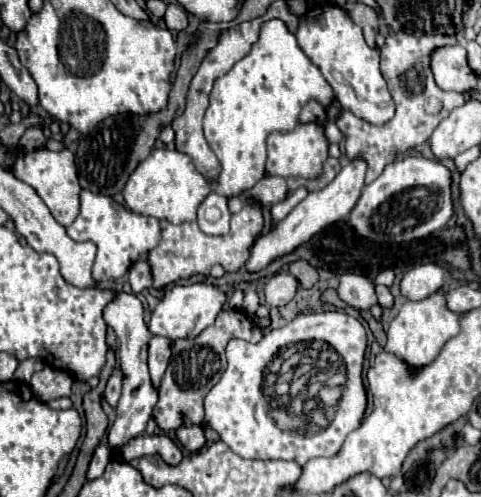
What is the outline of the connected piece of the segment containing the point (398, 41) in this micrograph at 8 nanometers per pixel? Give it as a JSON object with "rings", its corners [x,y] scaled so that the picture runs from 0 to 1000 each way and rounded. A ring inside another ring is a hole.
{"rings":[[[823,64],[802,72],[802,89],[790,97],[790,145],[798,153],[798,161],[807,165],[819,213],[823,213],[823,229],[811,245],[802,245],[798,254],[769,254],[765,245],[753,237],[740,237],[732,225],[711,225],[707,241],[699,241],[703,258],[711,262],[711,270],[719,274],[715,286],[715,310],[723,314],[723,322],[757,322],[765,330],[765,346],[761,346],[761,370],[769,370],[773,362],[782,362],[782,354],[790,354],[790,346],[798,342],[802,330],[811,330],[827,310],[840,310],[873,290],[881,290],[902,258],[915,249],[915,241],[923,241],[923,233],[931,233],[931,225],[956,209],[965,209],[965,193],[952,185],[923,185],[906,173],[902,165],[902,149],[894,145],[894,109],[902,97],[923,93],[923,89],[940,89],[944,76],[940,72],[877,72],[865,76],[857,68],[844,64]],[[898,205],[911,205],[906,225],[898,225]]]}

